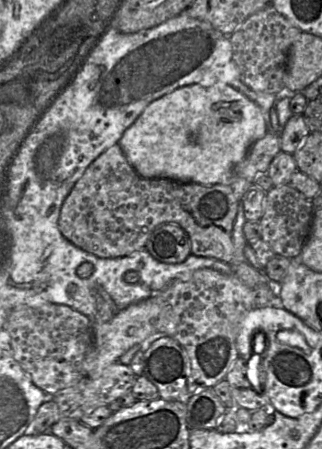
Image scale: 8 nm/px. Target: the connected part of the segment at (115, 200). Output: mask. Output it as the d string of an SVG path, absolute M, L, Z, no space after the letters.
M267 132L251 146L246 157L237 167L234 181L231 184L201 185L179 183L166 178L145 179L141 177L128 162L118 143L97 157L77 181L63 203L59 217L59 229L68 241L78 248L100 258L117 258L128 256L145 248L150 234L157 227L166 223L178 224L189 236L191 254L214 258L228 264L233 270L233 275L251 289L262 284L269 284L273 281L264 271L256 270L249 262L234 263L232 230L243 195L259 174L267 174L271 161L280 151L280 135Z

